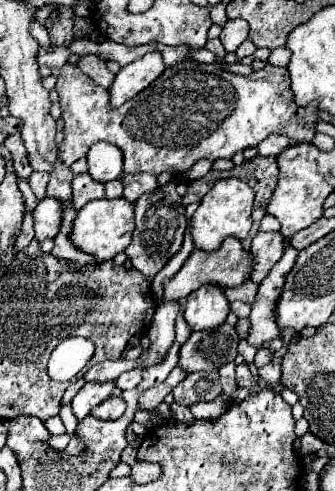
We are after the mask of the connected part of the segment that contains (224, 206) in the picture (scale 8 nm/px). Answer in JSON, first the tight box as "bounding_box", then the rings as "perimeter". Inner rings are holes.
{"bounding_box":[189,177,253,251],"perimeter":[[[235,177],[217,181],[213,185],[213,189],[201,199],[197,211],[193,213],[193,217],[189,221],[193,245],[201,251],[215,251],[215,249],[219,249],[219,245],[225,237],[245,239],[251,229],[251,211],[253,211],[253,191],[249,189],[247,183],[243,183]]]}

